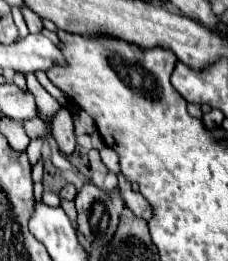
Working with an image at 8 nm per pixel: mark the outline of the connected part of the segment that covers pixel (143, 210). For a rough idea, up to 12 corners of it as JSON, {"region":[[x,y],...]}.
{"region":[[119,175],[127,207],[145,221],[151,219],[151,205],[141,193]]}

